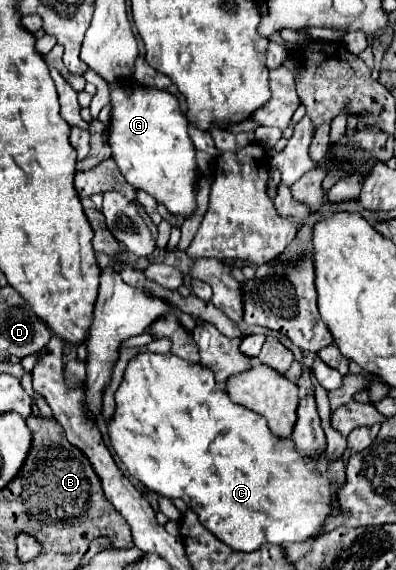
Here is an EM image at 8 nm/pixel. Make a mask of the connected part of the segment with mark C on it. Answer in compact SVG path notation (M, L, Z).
M140 352L136 354L126 370L124 370L124 378L116 390L116 410L108 422L108 436L112 442L114 452L120 456L122 464L126 466L128 474L136 480L140 480L146 488L154 490L160 496L166 498L180 498L184 500L200 518L200 522L204 524L204 528L208 528L214 536L218 536L224 544L232 546L234 550L242 550L242 552L254 552L258 550L262 544L284 544L284 542L304 542L306 538L314 536L320 532L320 526L324 524L324 518L330 514L330 482L338 480L338 484L344 484L344 464L342 460L334 462L332 466L326 466L326 456L318 458L310 458L308 456L300 456L294 450L294 444L290 438L278 438L268 430L268 424L262 416L258 416L256 412L234 404L230 400L230 396L226 394L226 390L222 390L216 382L214 382L214 372L210 368L204 368L202 364L192 364L186 362L182 358L178 358L176 354L152 354L152 352Z

